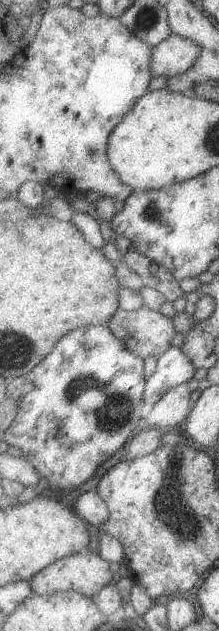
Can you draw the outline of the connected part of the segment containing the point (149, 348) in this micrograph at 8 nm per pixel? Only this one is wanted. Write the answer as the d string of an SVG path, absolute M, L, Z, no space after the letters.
M145 306L130 312L121 309L107 324L126 344L141 357L149 359L169 352L177 337L177 325L173 318Z

